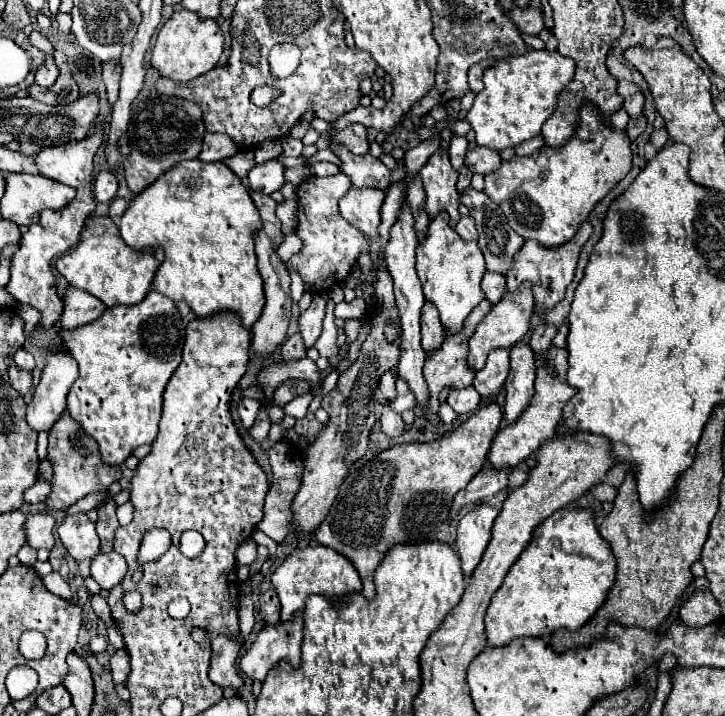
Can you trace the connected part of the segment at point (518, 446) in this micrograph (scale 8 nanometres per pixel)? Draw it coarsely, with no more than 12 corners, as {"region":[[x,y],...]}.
{"region":[[567,348],[535,354],[535,396],[493,440],[489,462],[515,468],[555,436],[567,384]]}

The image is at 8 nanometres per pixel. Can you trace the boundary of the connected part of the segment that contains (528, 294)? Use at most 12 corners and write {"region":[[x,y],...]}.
{"region":[[529,282],[505,292],[469,340],[469,366],[493,348],[511,348],[529,330]]}

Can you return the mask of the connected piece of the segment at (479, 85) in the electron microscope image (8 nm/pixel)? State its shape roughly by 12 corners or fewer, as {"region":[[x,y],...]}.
{"region":[[495,60],[477,62],[469,70],[469,88],[473,94],[483,90],[483,70]]}

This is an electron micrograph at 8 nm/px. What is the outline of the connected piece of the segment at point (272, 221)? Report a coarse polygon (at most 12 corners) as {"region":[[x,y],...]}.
{"region":[[249,192],[261,216],[255,232],[265,306],[253,324],[257,354],[287,338],[291,278],[277,256],[283,242],[277,202]]}

